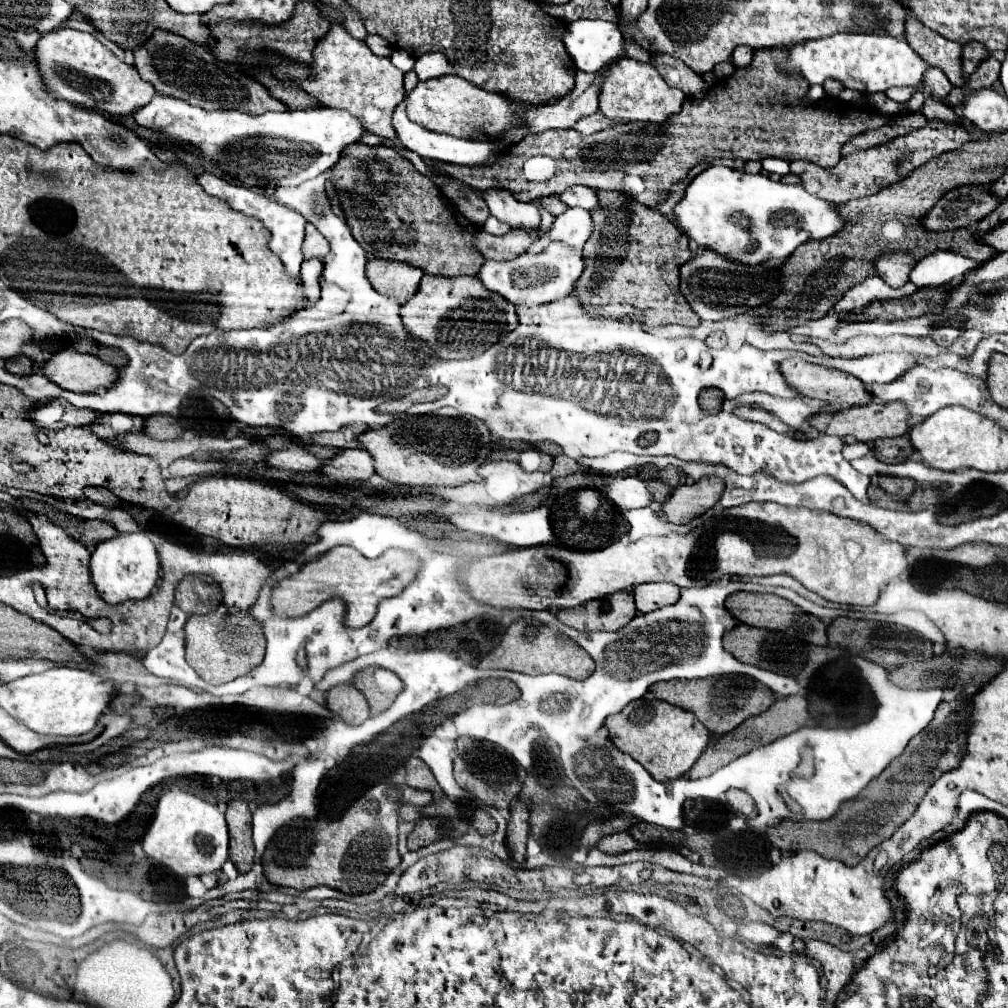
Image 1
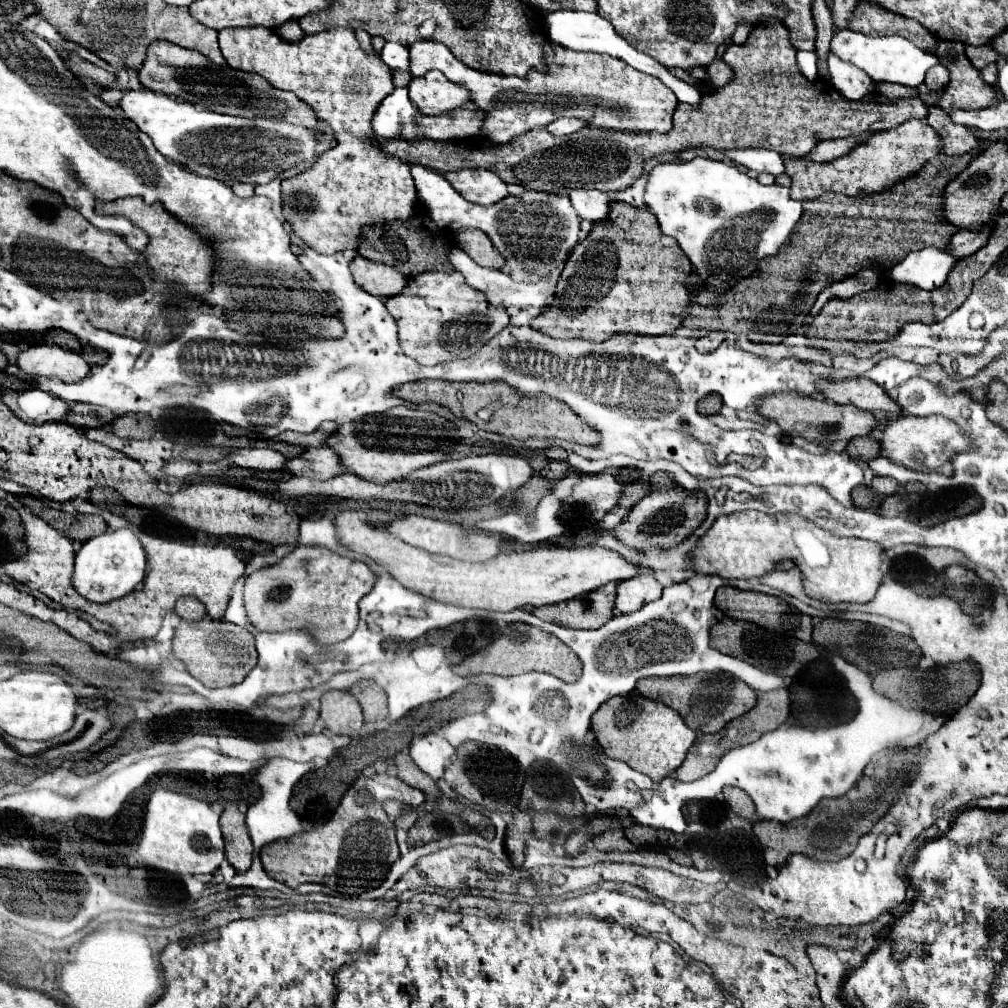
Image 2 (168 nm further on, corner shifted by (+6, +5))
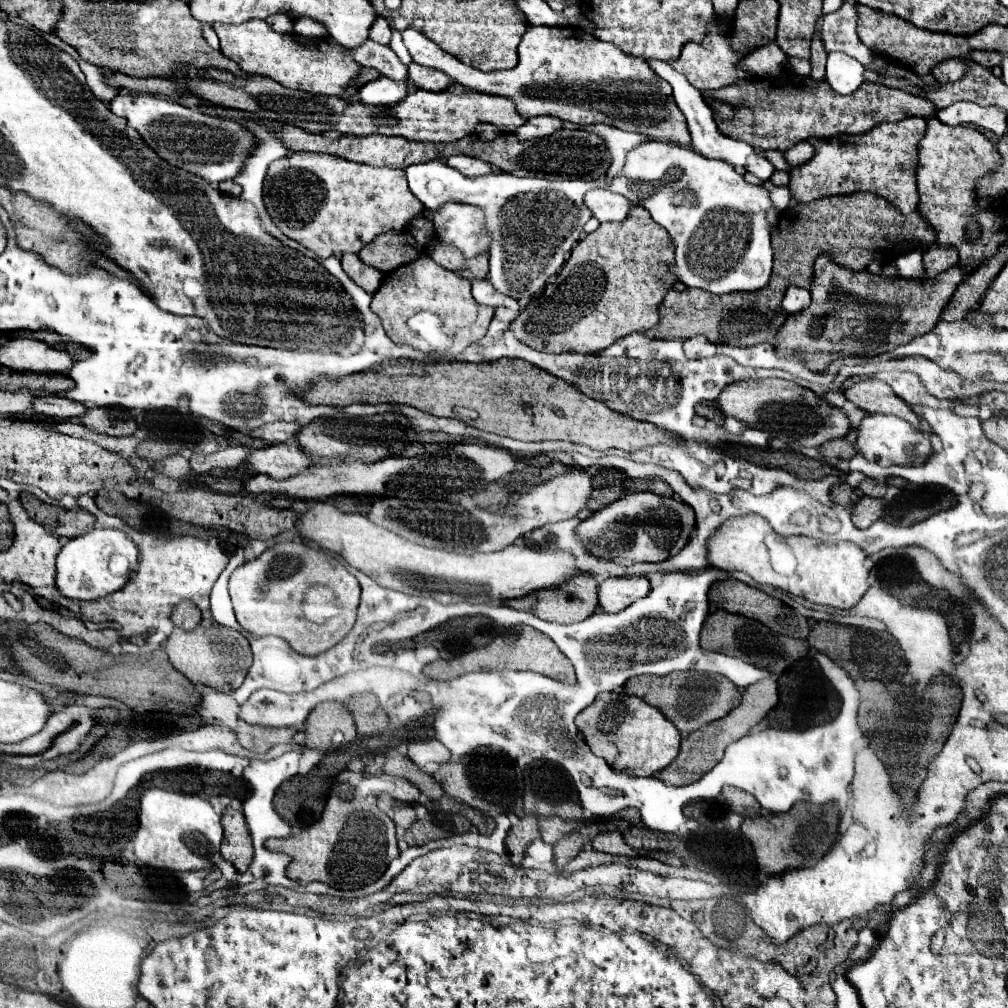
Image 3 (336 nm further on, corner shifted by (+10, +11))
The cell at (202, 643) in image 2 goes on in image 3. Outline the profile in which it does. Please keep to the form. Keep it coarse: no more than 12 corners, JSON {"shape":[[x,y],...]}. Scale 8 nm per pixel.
{"shape":[[176,626],[164,650],[190,682],[238,688],[252,664],[240,632]]}

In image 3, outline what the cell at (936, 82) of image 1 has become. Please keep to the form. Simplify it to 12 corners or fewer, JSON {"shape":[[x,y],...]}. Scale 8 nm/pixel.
{"shape":[[962,58],[944,60],[932,68],[940,84],[954,82],[966,72]]}

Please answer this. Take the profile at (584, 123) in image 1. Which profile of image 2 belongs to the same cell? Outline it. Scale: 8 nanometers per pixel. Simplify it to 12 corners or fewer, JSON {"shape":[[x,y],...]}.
{"shape":[[558,118],[548,124],[552,136],[566,136],[584,128],[578,118]]}

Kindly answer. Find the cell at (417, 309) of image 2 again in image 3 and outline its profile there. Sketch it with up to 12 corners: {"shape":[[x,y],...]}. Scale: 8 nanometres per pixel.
{"shape":[[420,256],[384,276],[372,312],[388,338],[458,354],[494,310]]}

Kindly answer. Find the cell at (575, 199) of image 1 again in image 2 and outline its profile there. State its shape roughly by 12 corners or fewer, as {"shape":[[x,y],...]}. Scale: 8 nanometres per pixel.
{"shape":[[572,190],[570,200],[584,220],[608,220],[610,194]]}

